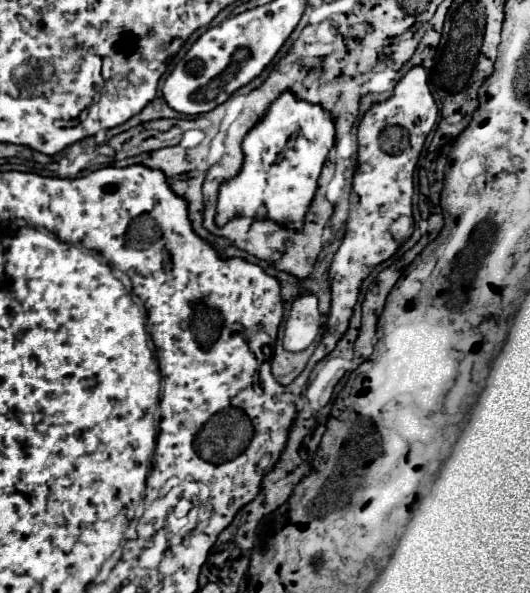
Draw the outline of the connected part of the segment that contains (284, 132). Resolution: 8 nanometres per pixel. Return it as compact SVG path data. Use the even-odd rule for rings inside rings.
M283 92L269 106L267 116L245 136L243 168L233 180L221 186L215 222L223 226L235 216L249 216L259 220L271 218L279 224L299 230L315 196L317 178L333 142L335 126L329 114L319 104L309 104L297 100L291 92ZM299 138L303 140L293 142Z

